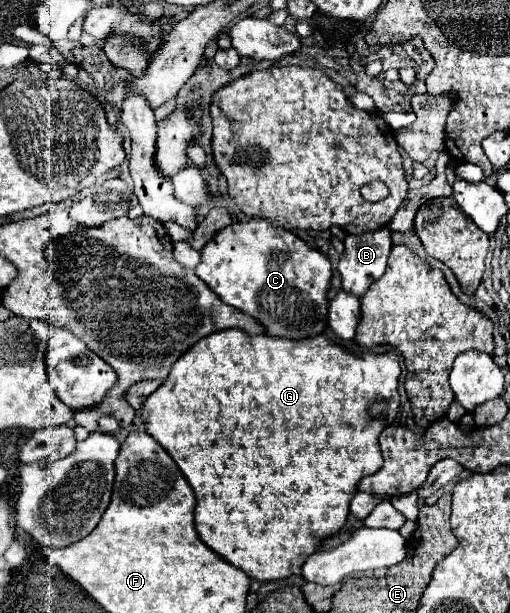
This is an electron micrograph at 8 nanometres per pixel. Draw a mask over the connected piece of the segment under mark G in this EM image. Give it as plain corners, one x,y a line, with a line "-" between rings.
229,329
217,331
217,335
207,335
205,339
201,339
201,343
197,343
197,347
191,347
185,355
181,355
181,359
177,359
177,363
171,367
167,381
145,399
141,417
147,433
157,439
159,445
173,457
173,461
179,465
185,479
195,491
195,497
199,501
199,505
195,507
195,529
199,533
199,539
225,561
243,569
251,579
281,581
291,575
301,575
305,559
313,555
313,551
317,551
319,543
327,537
333,537
345,525
349,503
357,493
357,483
363,477
373,475
377,467
383,465
377,439
385,425
391,425
397,415
400,403
400,394
397,391
399,375
401,367
397,353
351,353
325,335
293,341
267,335
251,337
243,331

